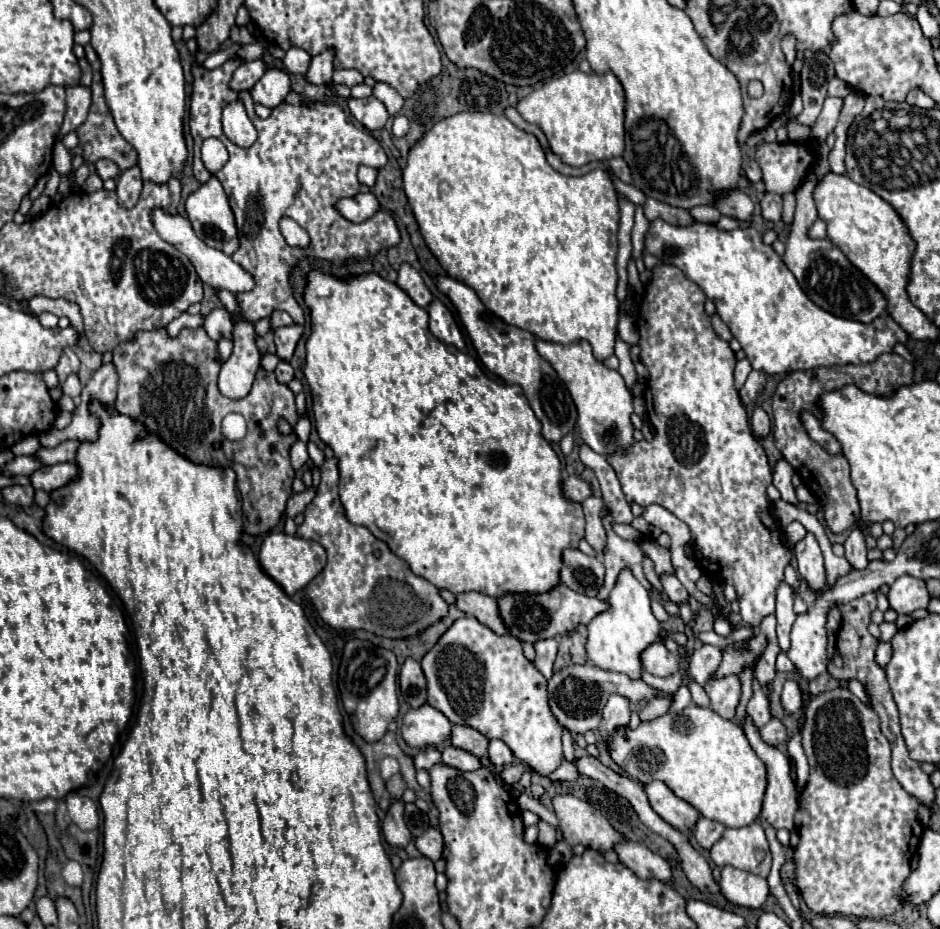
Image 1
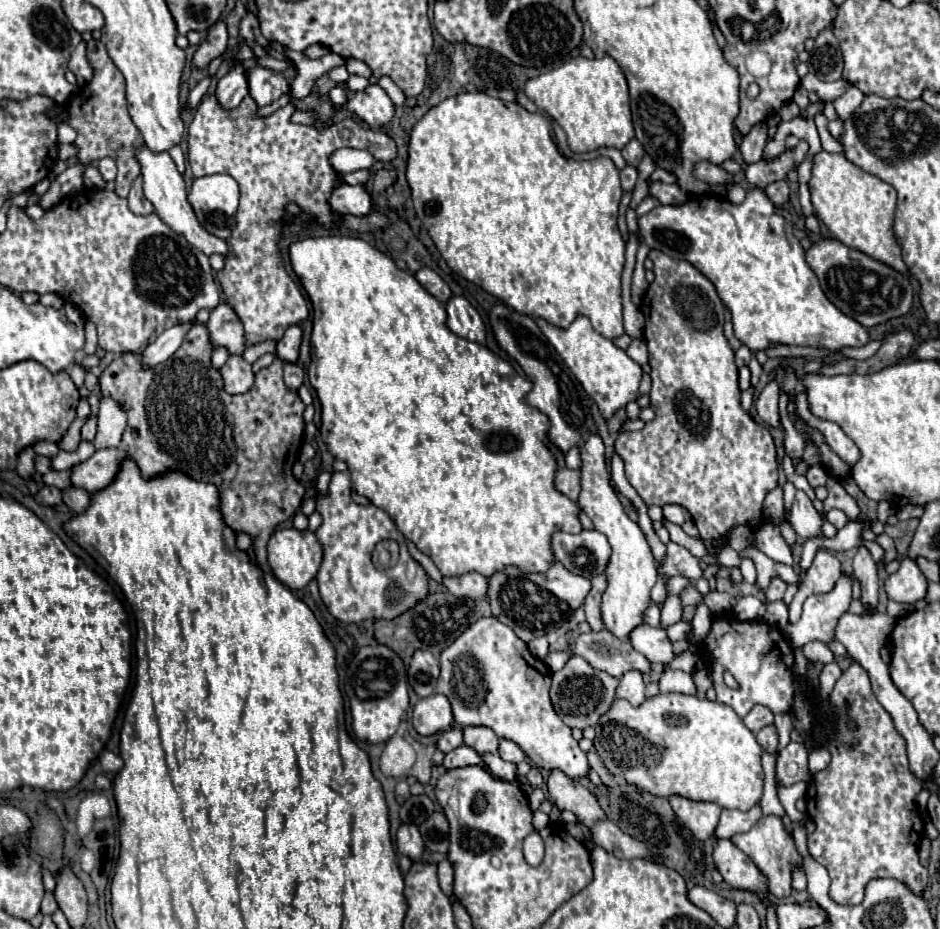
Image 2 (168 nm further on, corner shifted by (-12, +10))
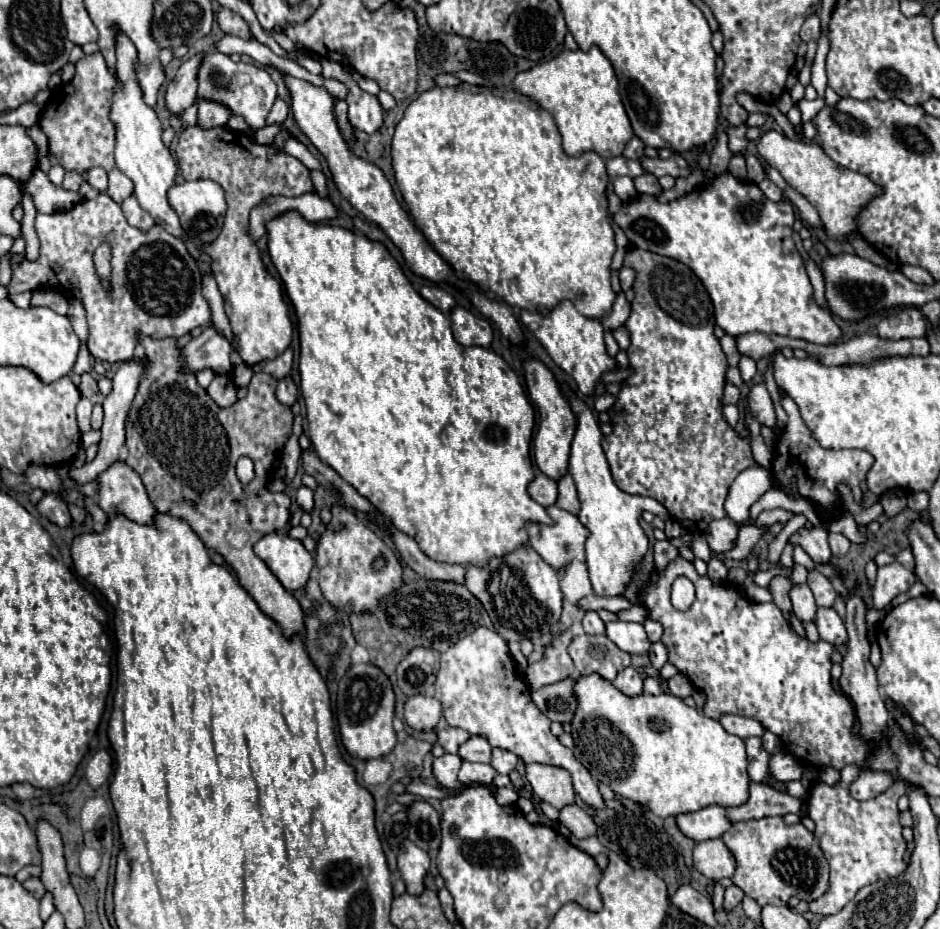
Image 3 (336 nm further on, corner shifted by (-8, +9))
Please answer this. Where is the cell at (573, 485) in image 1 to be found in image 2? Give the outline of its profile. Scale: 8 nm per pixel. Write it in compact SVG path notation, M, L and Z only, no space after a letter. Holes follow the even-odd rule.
M568 468L558 470L556 480L554 480L554 488L558 492L562 492L564 496L568 496L572 502L576 502L578 494L580 494L580 472L568 470Z

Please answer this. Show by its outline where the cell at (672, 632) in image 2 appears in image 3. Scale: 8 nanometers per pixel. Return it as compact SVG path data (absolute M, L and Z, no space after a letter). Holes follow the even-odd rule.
M662 641L654 643L652 649L650 649L650 661L652 661L652 667L656 669L662 669L662 665L668 661L668 649L664 647Z

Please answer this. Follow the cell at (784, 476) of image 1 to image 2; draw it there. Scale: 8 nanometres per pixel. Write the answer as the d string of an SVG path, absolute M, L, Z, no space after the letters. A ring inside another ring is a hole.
M796 490L796 497L794 504L792 504L792 510L790 510L788 522L792 524L792 528L800 536L800 540L822 538L824 518L816 512L816 508L812 506L812 500L802 490Z

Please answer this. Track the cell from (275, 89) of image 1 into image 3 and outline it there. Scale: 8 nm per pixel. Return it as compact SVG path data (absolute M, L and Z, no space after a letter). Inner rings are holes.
M208 53L204 57L200 73L198 73L198 83L200 83L198 95L202 99L224 103L226 107L232 109L234 115L242 115L252 129L260 129L266 125L266 117L278 95L278 87L266 69L250 65L250 63L242 63L242 61L234 63L224 53Z

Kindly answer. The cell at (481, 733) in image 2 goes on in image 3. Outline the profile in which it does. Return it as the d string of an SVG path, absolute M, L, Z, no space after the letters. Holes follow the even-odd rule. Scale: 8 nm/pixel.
M472 735L466 743L460 745L458 755L460 755L464 761L472 761L472 763L490 763L492 745L490 745L488 739L484 739L482 735Z

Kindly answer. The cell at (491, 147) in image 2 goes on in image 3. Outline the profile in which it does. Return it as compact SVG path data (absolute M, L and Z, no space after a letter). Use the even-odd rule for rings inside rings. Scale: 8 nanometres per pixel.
M462 83L458 87L434 87L430 91L424 91L416 101L408 105L404 111L402 121L396 125L396 133L392 139L392 167L396 173L396 185L410 209L410 215L416 223L416 227L424 233L432 249L464 279L476 283L482 291L488 291L508 303L510 307L536 311L538 315L548 315L552 307L560 305L564 299L572 301L574 307L590 319L602 321L610 315L616 293L610 285L610 263L616 251L614 243L614 231L608 219L608 171L606 163L600 155L594 151L588 151L580 157L570 157L562 151L560 145L560 133L556 129L556 123L548 111L544 111L536 101L518 95L514 91L504 89L486 89Z

